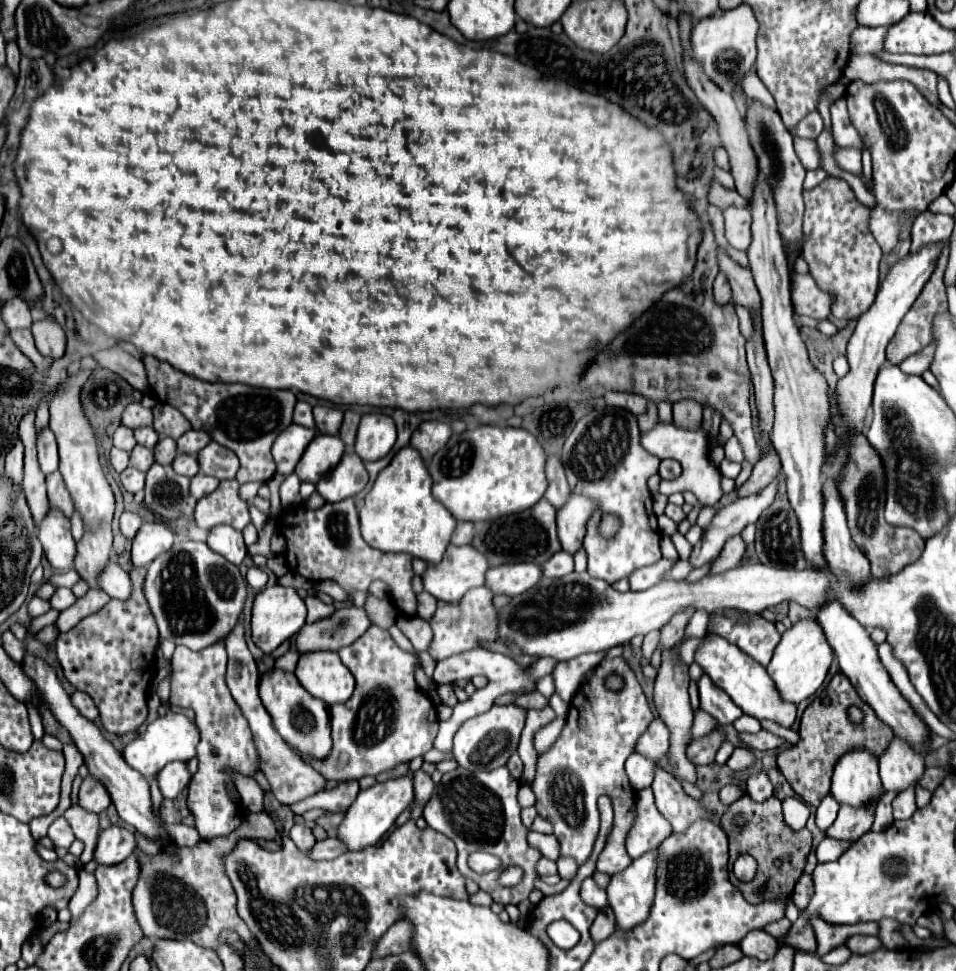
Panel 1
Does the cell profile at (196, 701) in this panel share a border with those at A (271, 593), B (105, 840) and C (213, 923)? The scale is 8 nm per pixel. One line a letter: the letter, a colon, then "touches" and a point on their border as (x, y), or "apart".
A: apart
B: apart
C: touches (225, 835)

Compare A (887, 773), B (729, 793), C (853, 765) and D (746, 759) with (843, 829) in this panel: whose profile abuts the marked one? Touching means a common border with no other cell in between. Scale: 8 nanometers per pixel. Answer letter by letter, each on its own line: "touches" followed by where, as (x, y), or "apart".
A: apart
B: apart
C: touches (856, 807)
D: apart

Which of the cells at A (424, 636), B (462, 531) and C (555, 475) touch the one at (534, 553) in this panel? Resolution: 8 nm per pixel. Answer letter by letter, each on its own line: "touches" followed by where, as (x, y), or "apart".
A: apart
B: touches (473, 533)
C: touches (550, 503)

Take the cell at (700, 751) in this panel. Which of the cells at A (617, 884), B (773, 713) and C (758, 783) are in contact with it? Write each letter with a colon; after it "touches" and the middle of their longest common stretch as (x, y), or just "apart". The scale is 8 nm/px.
A: apart
B: apart
C: apart

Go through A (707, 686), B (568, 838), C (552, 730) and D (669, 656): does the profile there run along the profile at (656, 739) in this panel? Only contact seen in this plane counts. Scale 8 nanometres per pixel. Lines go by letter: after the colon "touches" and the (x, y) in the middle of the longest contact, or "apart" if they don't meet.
A: apart
B: touches (642, 733)
C: apart
D: touches (668, 733)

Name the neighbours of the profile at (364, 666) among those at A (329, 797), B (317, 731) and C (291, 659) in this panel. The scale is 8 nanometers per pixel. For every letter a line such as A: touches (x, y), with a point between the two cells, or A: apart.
A: touches (348, 780)
B: touches (317, 757)
C: apart

